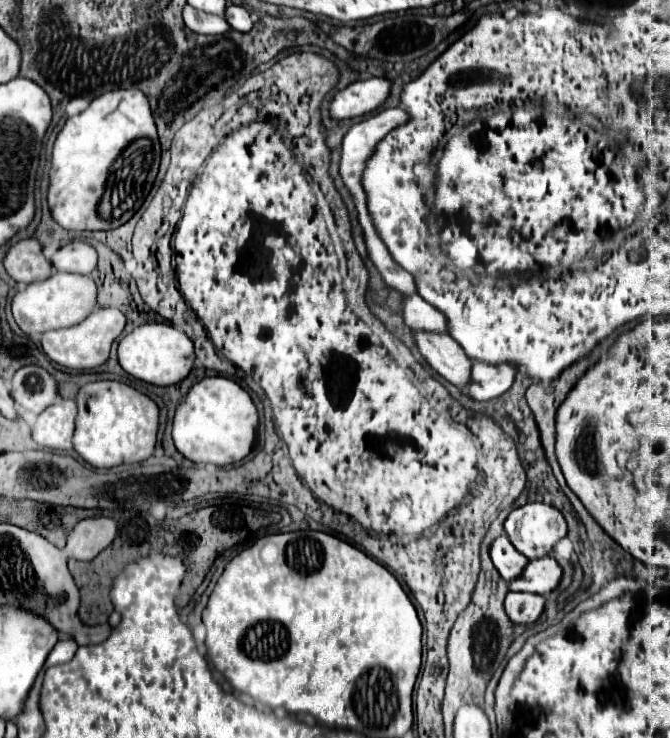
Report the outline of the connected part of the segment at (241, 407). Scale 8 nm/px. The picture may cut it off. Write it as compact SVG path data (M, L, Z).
M205 377L203 381L199 381L191 387L185 403L181 403L177 407L175 419L173 419L173 441L175 441L177 451L183 457L187 457L189 461L213 463L213 465L225 467L231 463L239 463L241 459L245 459L251 453L257 425L259 425L257 407L243 387L239 387L233 379L227 379L227 377Z

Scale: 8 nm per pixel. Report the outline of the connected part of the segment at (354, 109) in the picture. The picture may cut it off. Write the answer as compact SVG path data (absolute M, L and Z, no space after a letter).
M371 77L355 81L347 89L339 91L331 103L331 115L337 119L351 119L379 109L389 97L391 81L383 77Z

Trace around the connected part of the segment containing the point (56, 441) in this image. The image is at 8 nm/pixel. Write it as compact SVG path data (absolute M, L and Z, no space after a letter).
M63 399L47 407L37 417L37 423L33 427L33 439L45 449L71 451L75 417L77 417L77 405L73 399Z

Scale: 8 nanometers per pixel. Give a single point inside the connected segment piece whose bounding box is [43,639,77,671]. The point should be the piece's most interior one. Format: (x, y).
(64, 650)

